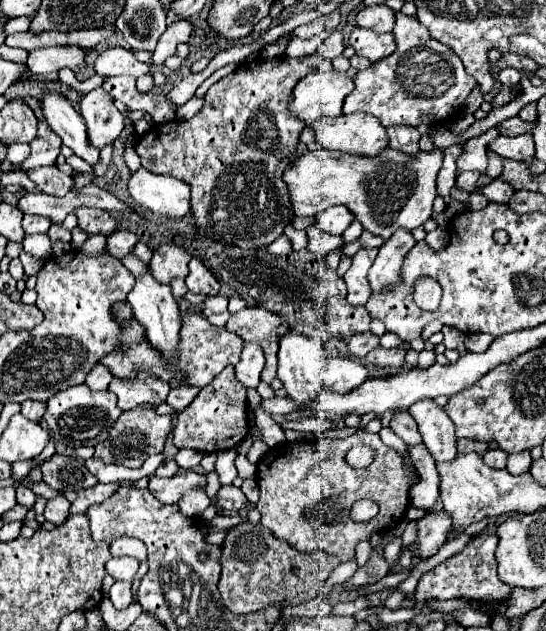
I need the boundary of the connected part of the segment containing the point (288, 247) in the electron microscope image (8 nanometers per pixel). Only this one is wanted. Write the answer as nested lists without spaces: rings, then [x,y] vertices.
[[[280,235],[272,245],[268,245],[268,251],[270,251],[272,255],[288,255],[288,253],[292,251],[292,243],[290,243],[288,237]]]

